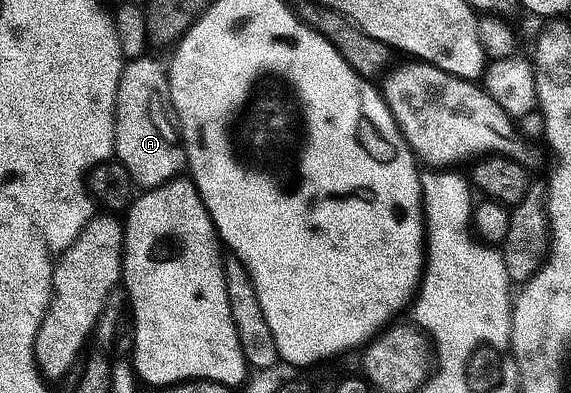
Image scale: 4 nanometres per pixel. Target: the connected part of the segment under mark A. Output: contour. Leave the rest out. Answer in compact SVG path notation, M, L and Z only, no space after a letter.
M152 59L125 64L116 96L115 158L126 167L133 182L143 190L156 189L175 180L187 166L187 150L181 145L173 119L167 68Z

